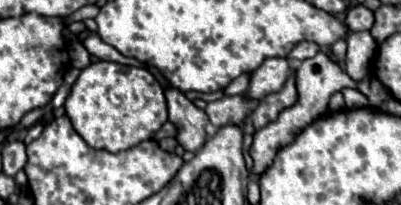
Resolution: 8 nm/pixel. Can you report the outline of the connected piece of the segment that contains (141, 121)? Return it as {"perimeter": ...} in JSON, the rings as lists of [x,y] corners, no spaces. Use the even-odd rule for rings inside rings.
{"perimeter":[[[98,60],[80,72],[66,100],[66,114],[88,146],[108,152],[128,150],[142,140],[152,138],[162,124],[168,122],[164,90],[146,68],[104,60]]]}

